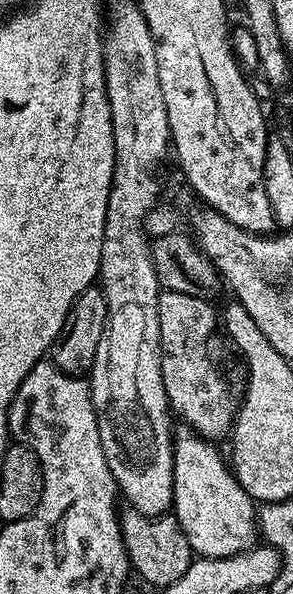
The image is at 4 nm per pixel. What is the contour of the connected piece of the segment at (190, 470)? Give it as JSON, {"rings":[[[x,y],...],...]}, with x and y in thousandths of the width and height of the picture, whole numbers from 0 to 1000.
{"rings":[[[645,719],[604,721],[594,742],[594,845],[587,865],[608,875],[628,904],[642,904],[642,918],[666,936],[693,941],[761,941],[843,926],[884,906],[887,889],[874,879],[874,847],[816,816],[775,774],[741,759],[741,751],[710,749],[706,741],[659,731]]]}

